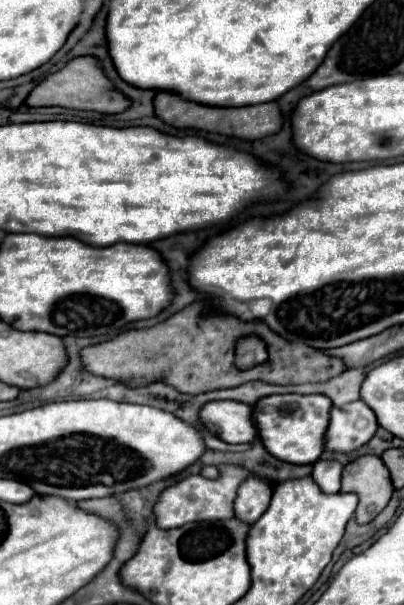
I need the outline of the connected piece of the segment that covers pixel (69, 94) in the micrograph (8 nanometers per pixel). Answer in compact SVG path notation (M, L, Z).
M76 57L68 61L58 73L48 75L42 83L38 83L24 101L30 107L68 107L68 109L82 109L82 111L98 111L98 113L120 113L124 111L130 101L118 93L108 77L96 67L96 59L92 57Z

